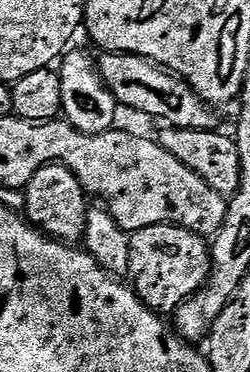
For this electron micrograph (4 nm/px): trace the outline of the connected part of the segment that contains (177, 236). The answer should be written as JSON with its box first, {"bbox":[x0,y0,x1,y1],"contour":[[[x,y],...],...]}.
{"bbox":[128,225,210,311],"contour":[[[155,225],[140,229],[131,234],[128,240],[128,273],[132,276],[131,288],[150,309],[157,311],[174,311],[188,298],[201,292],[210,273],[210,245],[203,236],[191,233],[177,225]]]}

